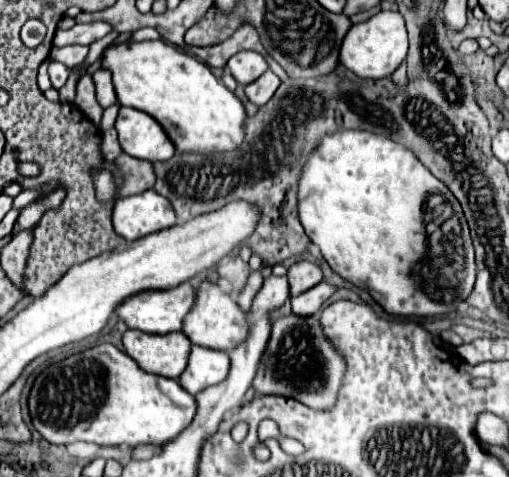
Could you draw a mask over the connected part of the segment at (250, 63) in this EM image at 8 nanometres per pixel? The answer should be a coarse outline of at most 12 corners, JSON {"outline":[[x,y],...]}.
{"outline":[[255,51],[235,53],[227,63],[241,85],[259,79],[267,69]]}

